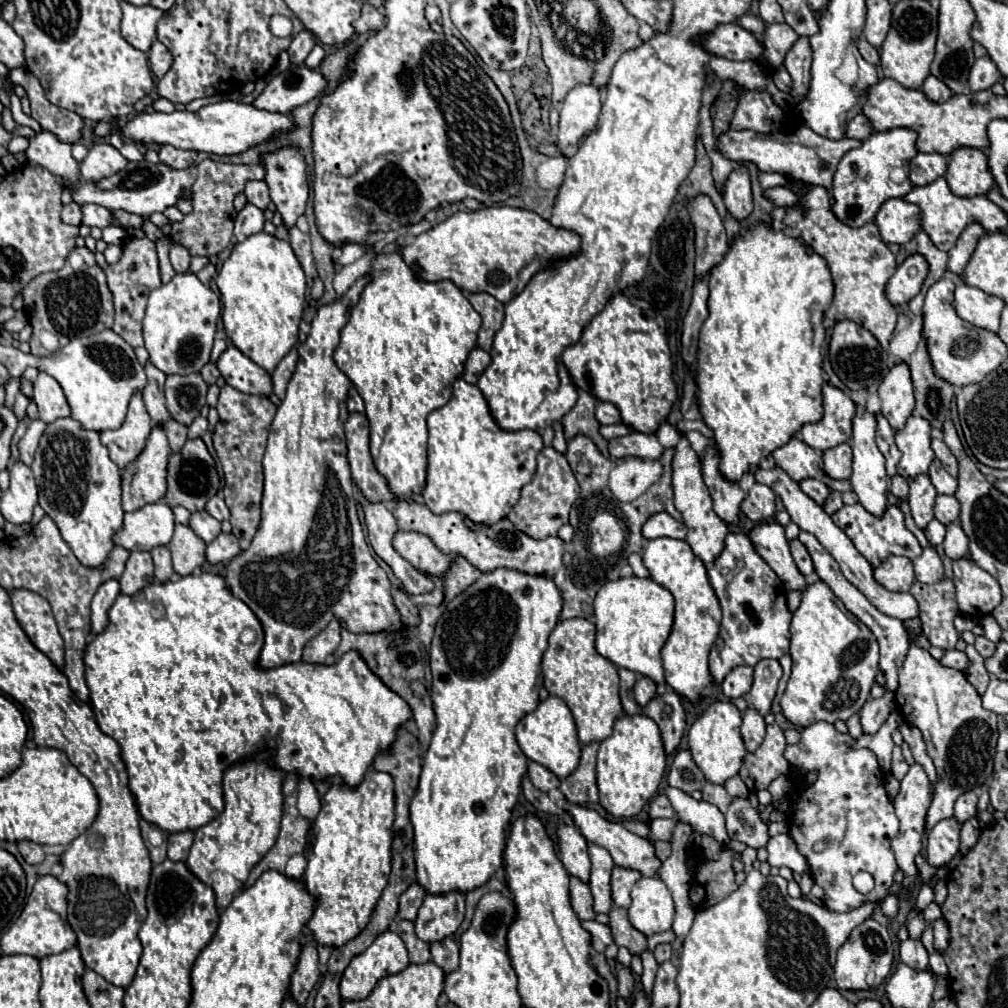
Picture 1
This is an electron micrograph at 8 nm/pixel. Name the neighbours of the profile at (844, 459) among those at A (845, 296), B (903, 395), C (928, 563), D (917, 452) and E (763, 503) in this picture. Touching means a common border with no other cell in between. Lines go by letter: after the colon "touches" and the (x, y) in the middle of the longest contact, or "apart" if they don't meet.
A: apart
B: apart
C: apart
D: apart
E: apart

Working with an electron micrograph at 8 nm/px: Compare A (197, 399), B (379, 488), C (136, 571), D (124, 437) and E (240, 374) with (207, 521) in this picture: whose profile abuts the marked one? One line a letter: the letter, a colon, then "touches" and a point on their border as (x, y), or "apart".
A: apart
B: apart
C: apart
D: apart
E: apart

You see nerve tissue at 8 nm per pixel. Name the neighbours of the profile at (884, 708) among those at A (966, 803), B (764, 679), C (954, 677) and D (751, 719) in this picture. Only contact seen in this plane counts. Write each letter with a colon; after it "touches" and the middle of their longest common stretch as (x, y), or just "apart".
A: apart
B: apart
C: touches (895, 700)
D: apart

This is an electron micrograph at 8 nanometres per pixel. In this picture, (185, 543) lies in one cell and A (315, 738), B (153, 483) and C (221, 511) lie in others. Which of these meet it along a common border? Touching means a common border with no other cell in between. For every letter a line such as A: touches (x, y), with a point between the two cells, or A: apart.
A: touches (189, 573)
B: apart
C: apart

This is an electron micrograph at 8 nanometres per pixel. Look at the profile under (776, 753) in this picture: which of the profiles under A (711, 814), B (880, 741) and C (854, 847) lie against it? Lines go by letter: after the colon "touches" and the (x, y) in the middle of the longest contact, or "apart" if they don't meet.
A: apart
B: apart
C: touches (786, 758)

